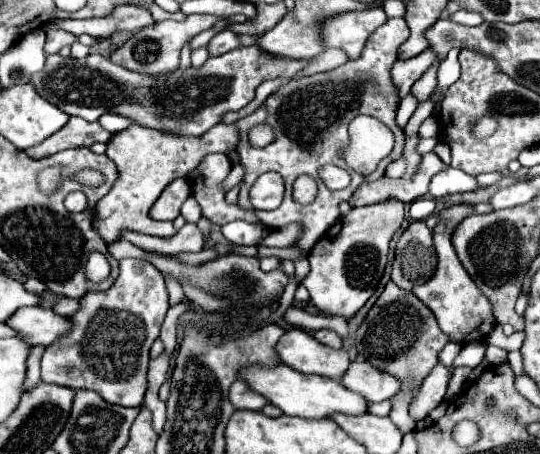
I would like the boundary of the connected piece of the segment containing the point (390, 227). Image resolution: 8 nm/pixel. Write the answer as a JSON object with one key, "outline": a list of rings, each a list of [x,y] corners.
{"outline":[[[386,199],[386,201],[380,201],[380,203],[366,205],[366,207],[354,207],[348,215],[340,217],[340,221],[334,223],[326,231],[326,235],[310,251],[310,257],[308,257],[310,273],[302,281],[302,285],[310,291],[312,303],[322,313],[326,313],[326,315],[342,315],[342,317],[350,319],[360,307],[364,307],[364,303],[372,297],[380,277],[384,275],[384,269],[386,269],[386,263],[388,263],[390,241],[392,241],[394,233],[400,229],[402,221],[404,221],[404,203],[396,201],[396,199]]]}

